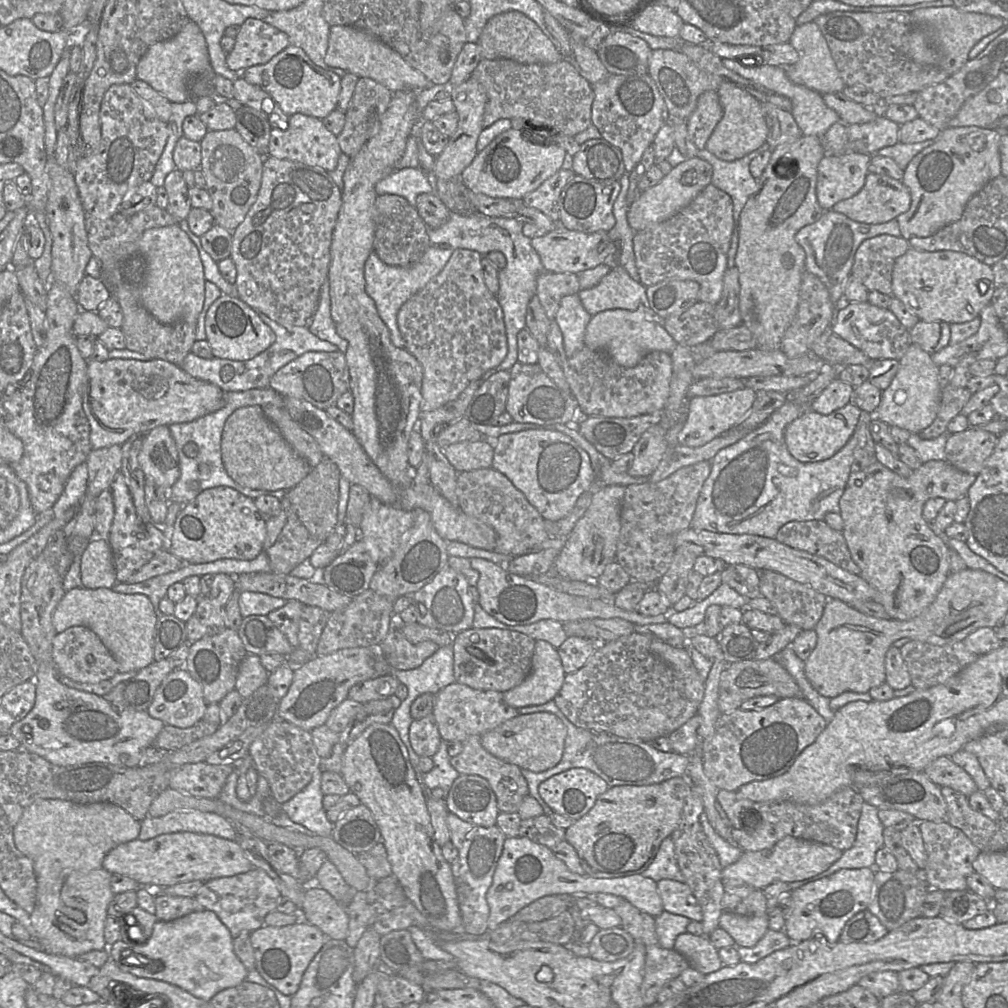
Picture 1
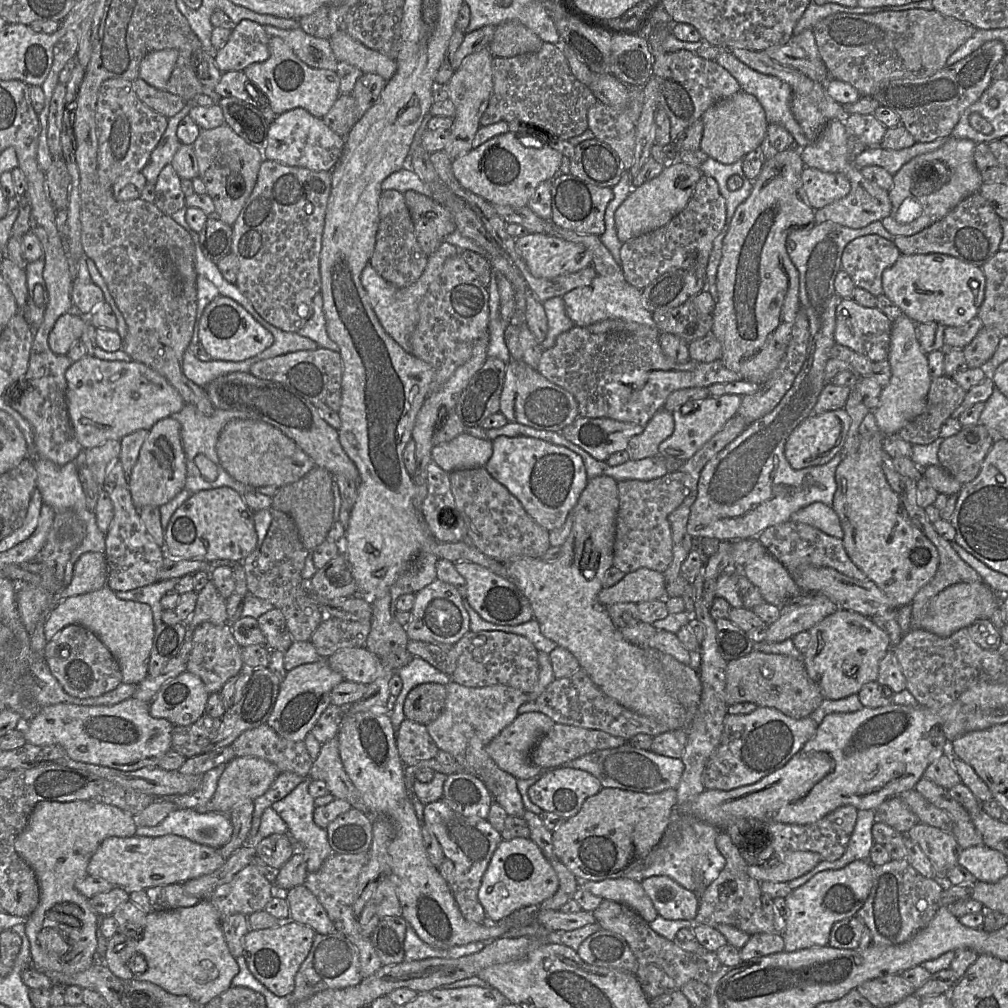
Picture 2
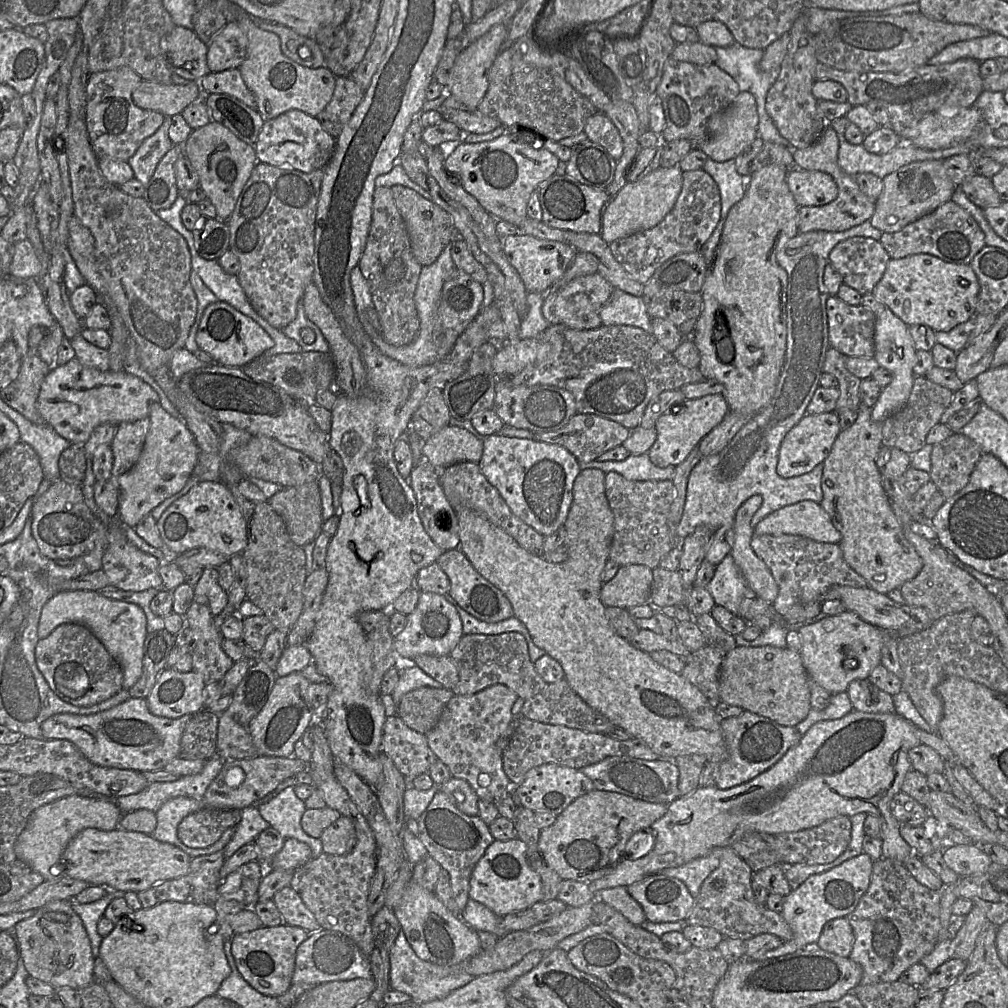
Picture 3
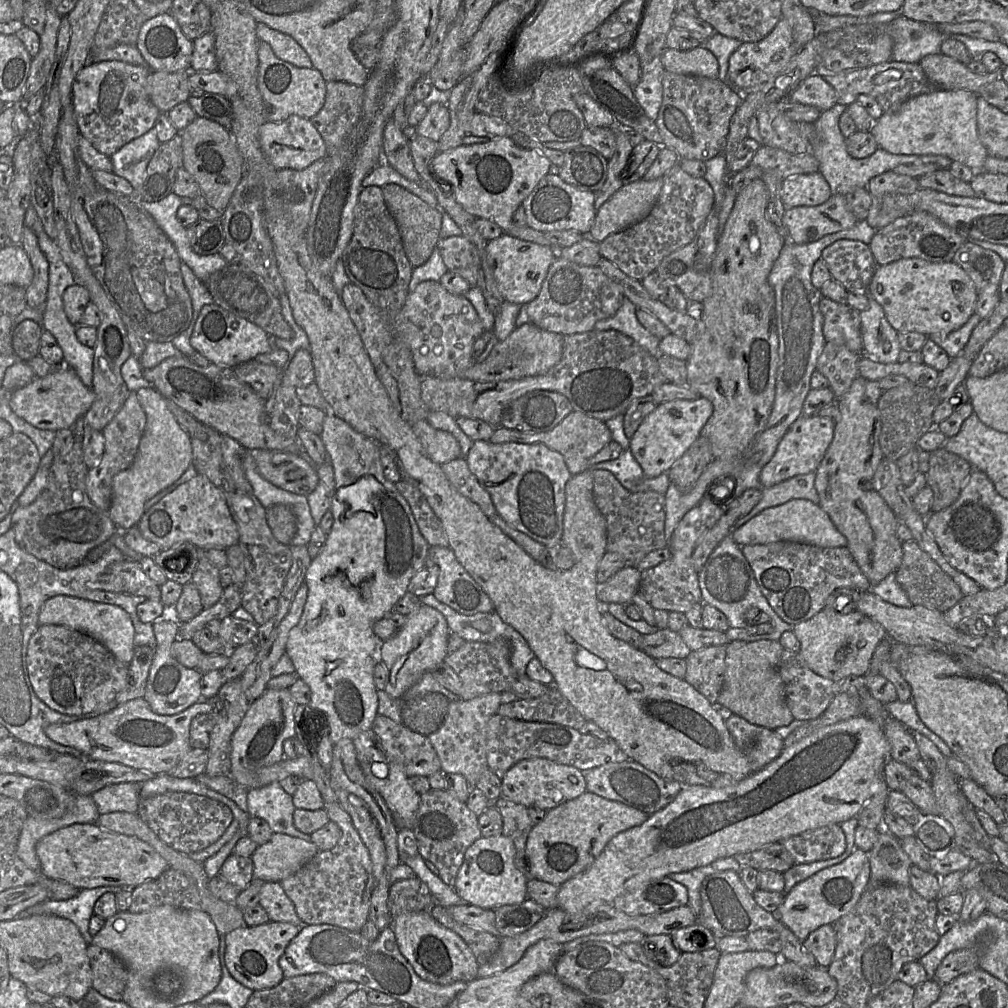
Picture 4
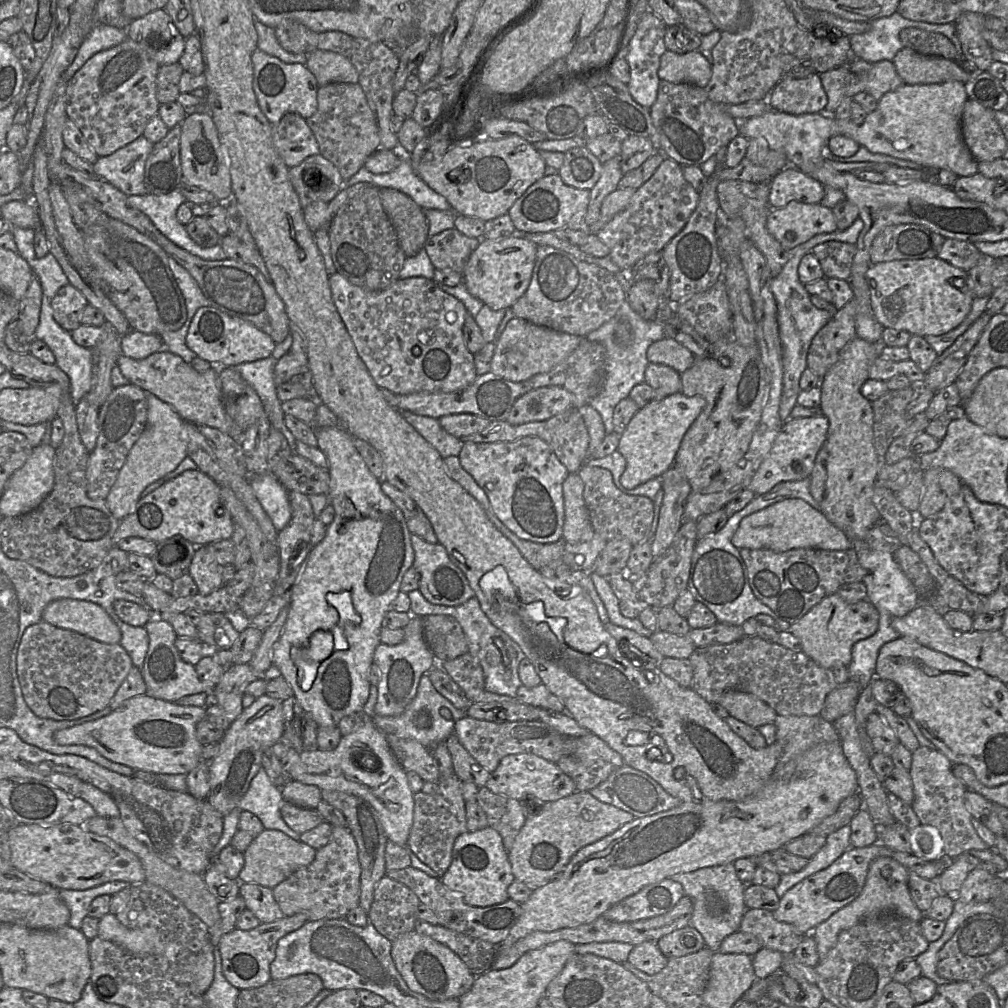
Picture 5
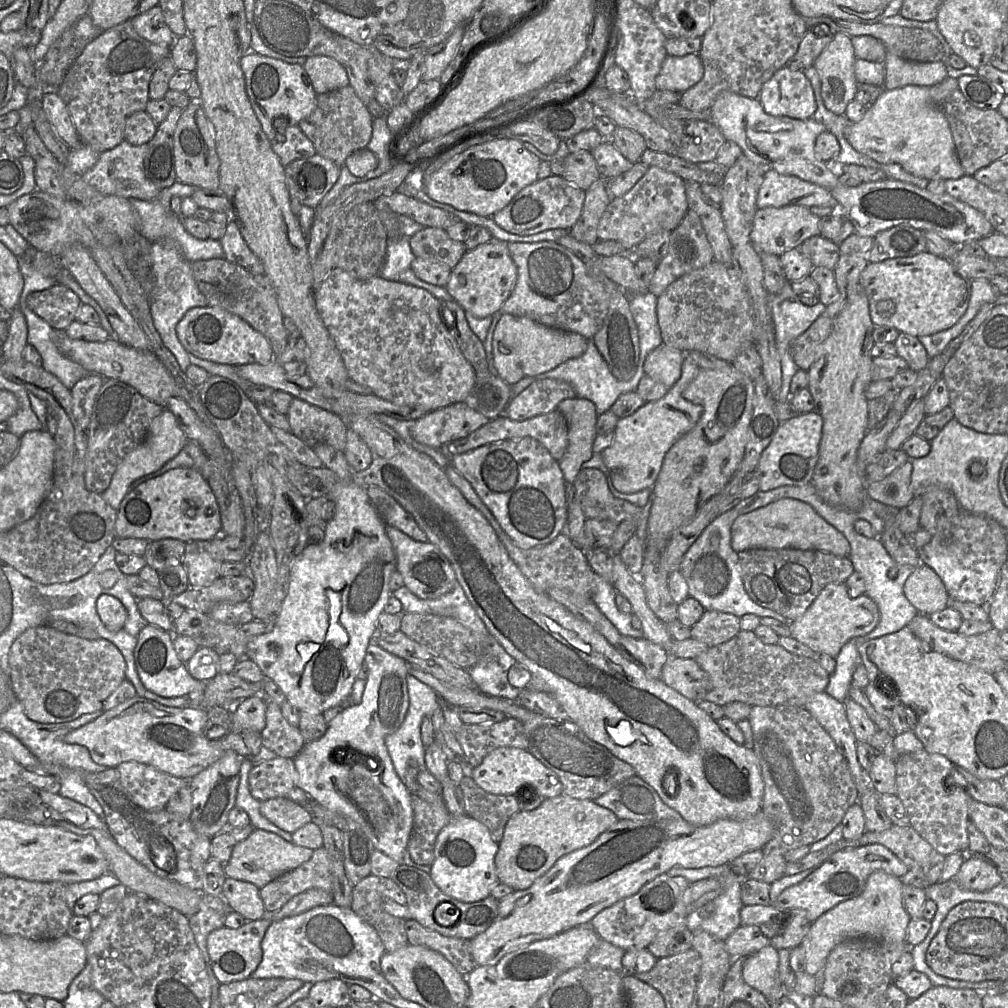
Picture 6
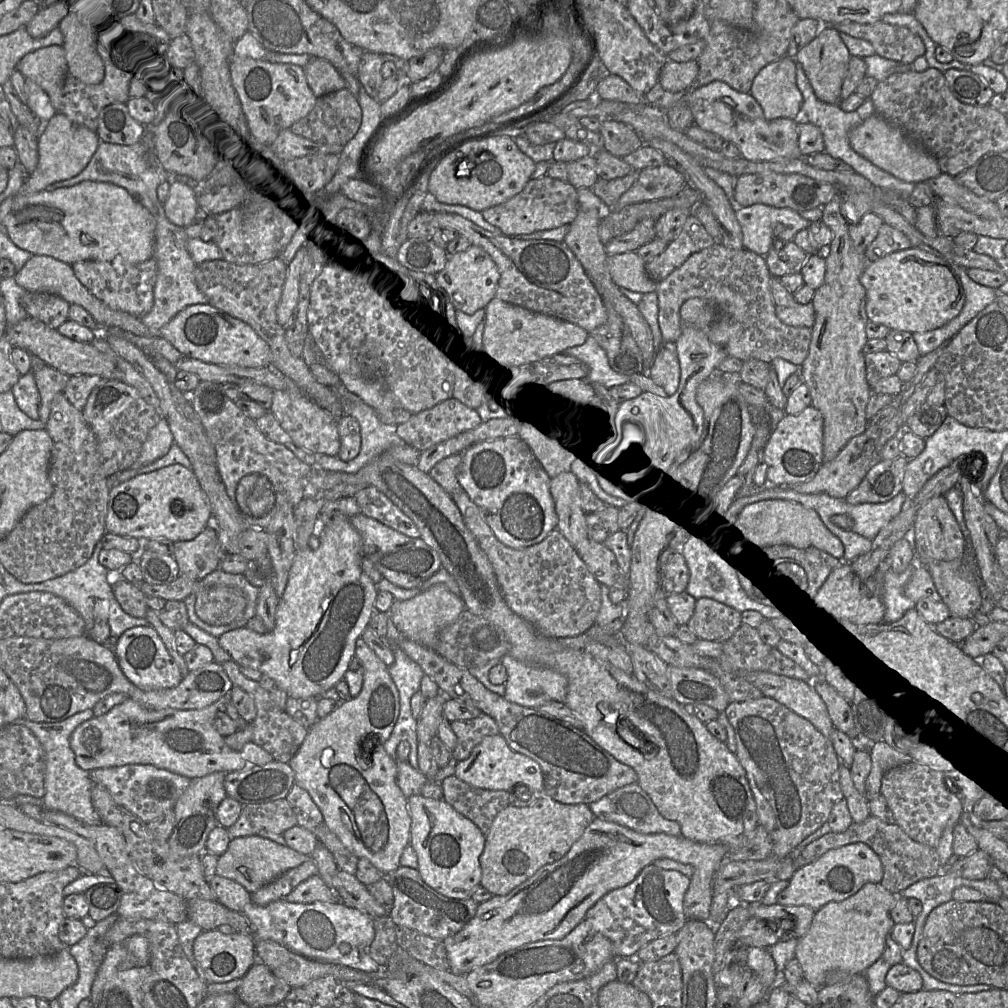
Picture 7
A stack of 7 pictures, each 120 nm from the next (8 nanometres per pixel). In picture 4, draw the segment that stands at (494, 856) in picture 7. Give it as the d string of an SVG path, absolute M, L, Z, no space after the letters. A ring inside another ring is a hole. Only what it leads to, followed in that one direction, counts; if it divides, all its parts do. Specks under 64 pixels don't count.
M585 791L548 810L544 819L534 824L526 842L528 878L560 886L591 866L607 843L618 833L641 825L649 815L621 802Z

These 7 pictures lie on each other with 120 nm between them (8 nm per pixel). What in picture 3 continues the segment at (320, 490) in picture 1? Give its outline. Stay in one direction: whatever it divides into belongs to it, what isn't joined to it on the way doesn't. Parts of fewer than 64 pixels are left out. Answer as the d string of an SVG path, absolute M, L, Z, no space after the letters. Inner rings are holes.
M318 480L283 488L268 499L268 503L283 518L289 536L297 546L315 542L324 523Z

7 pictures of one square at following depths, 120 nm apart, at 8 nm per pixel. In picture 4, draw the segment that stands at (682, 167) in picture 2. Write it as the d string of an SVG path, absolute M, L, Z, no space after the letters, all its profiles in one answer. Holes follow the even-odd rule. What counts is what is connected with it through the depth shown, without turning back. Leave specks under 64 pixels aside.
M662 177L624 184L598 209L589 237L601 243L609 235L644 219L657 201L662 186Z

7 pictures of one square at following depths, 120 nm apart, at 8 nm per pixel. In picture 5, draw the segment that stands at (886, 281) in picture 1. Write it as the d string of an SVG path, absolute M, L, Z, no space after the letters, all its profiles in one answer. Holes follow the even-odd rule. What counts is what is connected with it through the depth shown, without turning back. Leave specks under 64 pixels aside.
M828 241L816 245L811 254L818 259L825 276L824 278L849 281L856 252L855 244Z

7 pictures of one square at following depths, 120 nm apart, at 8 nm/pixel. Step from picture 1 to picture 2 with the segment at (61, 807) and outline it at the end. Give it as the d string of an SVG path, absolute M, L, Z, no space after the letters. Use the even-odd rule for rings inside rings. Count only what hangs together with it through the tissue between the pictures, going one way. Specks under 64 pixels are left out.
M40 801L34 806L25 828L15 838L13 844L17 854L34 870L39 883L39 903L24 923L34 969L41 972L58 971L73 974L86 970L94 963L98 946L98 914L90 906L88 898L76 890L75 883L88 876L89 860L104 839L113 836L131 837L136 835L136 830L133 815L103 802Z

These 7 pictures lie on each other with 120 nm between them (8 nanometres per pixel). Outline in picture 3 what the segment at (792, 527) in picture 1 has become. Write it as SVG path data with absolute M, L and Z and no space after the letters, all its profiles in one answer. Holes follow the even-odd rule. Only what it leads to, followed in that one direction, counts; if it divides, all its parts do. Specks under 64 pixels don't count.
M754 534L751 548L769 568L778 586L778 595L771 604L776 615L785 616L792 609L804 609L837 585L853 588L868 586L866 580L846 563L838 544L817 542L800 535Z

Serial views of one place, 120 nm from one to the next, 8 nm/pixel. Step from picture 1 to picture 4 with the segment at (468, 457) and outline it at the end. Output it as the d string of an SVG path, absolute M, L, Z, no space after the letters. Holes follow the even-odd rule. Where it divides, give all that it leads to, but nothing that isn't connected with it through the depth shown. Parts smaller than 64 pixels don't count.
M426 420L409 424L420 441L425 455L442 465L461 457L457 439L449 432L433 428Z

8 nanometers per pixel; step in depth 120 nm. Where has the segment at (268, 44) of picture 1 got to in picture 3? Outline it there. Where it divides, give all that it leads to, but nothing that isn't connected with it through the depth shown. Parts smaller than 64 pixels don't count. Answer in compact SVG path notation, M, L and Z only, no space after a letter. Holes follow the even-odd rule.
M228 22L207 45L210 72L221 72L239 69L247 54L248 40L239 24Z

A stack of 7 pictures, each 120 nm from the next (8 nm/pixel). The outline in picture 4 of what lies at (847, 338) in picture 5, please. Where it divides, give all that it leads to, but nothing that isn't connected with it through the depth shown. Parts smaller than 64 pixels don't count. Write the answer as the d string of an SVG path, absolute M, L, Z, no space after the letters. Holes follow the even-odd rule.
M826 342L820 354L816 370L829 381L829 388L834 392L836 400L842 397L851 384L859 376L858 361L863 354L850 351L842 345Z

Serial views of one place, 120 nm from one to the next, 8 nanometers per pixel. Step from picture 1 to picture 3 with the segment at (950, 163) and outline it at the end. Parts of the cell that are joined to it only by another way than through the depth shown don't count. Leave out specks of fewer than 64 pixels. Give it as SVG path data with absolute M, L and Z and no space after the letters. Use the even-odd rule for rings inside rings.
M925 160L905 165L882 178L883 191L875 202L870 223L883 233L900 231L906 225L933 212L950 201L957 188L949 178L942 160Z

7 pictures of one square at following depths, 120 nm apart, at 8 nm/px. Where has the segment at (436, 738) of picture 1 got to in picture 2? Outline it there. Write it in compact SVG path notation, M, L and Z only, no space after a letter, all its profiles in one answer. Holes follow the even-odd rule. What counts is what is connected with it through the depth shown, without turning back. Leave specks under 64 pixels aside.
M405 718L395 732L396 746L404 766L415 766L436 757L439 749L426 725Z

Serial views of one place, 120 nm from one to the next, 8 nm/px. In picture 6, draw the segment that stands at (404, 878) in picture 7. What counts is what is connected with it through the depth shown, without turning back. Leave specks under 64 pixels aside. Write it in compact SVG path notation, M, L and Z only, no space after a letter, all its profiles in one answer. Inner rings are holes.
M400 864L389 879L395 882L405 894L411 919L443 936L471 940L487 930L497 918L499 900L489 896L473 903L460 902L444 894L429 874L416 868Z

